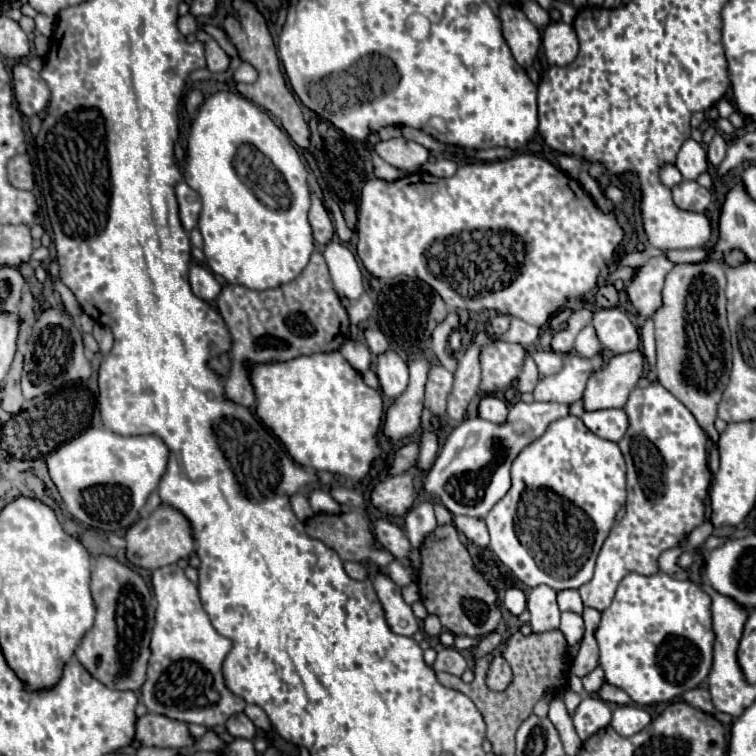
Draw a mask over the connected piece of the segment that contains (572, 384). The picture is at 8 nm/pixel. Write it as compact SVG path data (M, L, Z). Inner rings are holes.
M565 352L563 368L557 374L541 378L533 396L537 402L559 402L571 406L581 400L589 376L601 368L603 352L597 352L591 358L585 358L577 352Z

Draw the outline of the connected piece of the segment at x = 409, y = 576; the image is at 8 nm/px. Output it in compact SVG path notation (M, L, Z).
M391 562L389 566L393 582L400 588L417 581L417 577L412 573L411 568L406 568L401 562Z

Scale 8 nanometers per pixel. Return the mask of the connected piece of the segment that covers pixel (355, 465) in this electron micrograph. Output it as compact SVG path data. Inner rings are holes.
M341 352L259 364L251 370L251 382L257 394L256 417L289 450L295 462L303 468L341 474L351 484L369 476L373 462L383 454L379 432L385 408L381 394L363 382L363 376Z

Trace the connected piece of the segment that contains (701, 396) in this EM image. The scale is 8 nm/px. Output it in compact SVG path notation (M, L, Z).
M717 262L677 264L665 278L663 308L655 314L657 380L695 416L717 446L717 406L729 382L731 344L725 316L725 268Z

